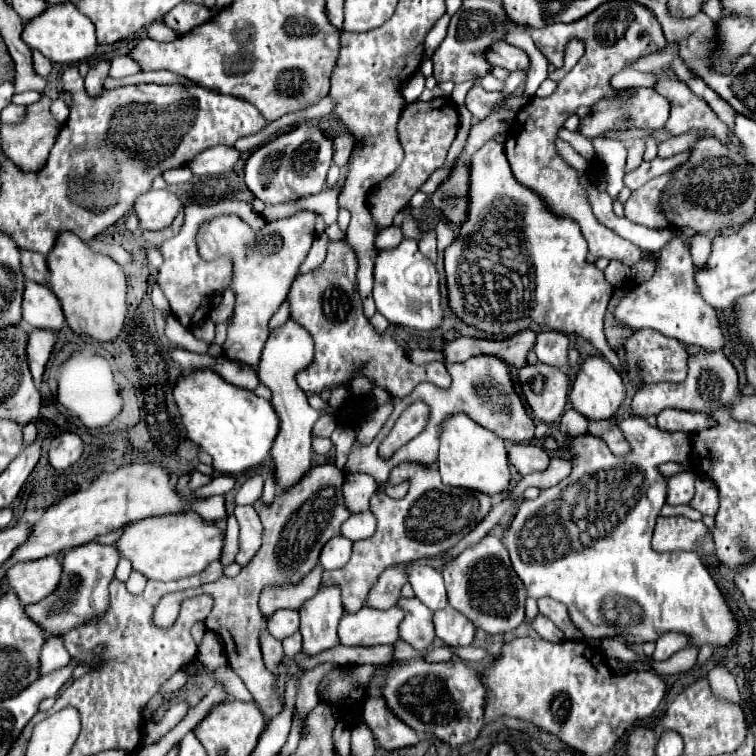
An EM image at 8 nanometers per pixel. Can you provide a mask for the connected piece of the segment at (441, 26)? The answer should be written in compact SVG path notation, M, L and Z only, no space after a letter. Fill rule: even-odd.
M442 15L440 21L436 21L436 25L428 31L428 35L426 35L426 45L424 45L424 47L426 47L426 49L424 49L424 59L430 59L432 53L436 51L436 47L444 41L448 23L450 23L450 17L448 17L448 15Z

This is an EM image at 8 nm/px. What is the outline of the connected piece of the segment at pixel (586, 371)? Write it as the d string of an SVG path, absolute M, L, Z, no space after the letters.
M588 357L582 369L578 371L570 391L572 407L590 421L602 421L602 419L612 419L618 413L624 399L626 399L626 385L622 377L614 371L614 367L602 357Z

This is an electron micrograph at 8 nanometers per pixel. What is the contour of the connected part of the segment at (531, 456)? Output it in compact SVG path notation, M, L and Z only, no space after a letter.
M528 443L510 445L508 459L522 475L528 475L534 471L546 471L550 465L550 455L542 447L528 445Z

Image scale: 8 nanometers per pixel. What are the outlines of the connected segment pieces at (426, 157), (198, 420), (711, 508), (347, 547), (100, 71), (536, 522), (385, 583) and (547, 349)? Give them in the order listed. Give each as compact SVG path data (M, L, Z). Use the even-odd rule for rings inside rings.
M432 99L428 103L416 101L416 103L410 103L408 107L404 107L404 111L400 115L400 123L398 123L400 143L406 153L404 161L396 169L396 173L392 173L392 177L384 179L384 183L378 183L372 189L372 193L368 195L368 201L366 201L366 205L374 217L374 223L380 229L390 227L394 215L410 203L410 197L418 191L418 187L422 183L426 183L426 179L444 165L444 159L456 137L456 131L458 131L458 111L456 111L456 105L452 99Z
M212 369L182 373L176 379L172 393L188 439L212 457L214 473L236 475L258 467L270 455L280 425L270 401L256 397L248 389L226 383Z
M698 477L696 479L696 495L692 497L692 501L688 505L692 509L698 509L702 515L714 517L716 511L718 511L718 491L716 491L716 487L708 479Z
M334 537L324 545L324 551L320 553L320 565L328 571L340 569L348 563L352 553L352 541L346 537Z
M98 61L98 63L94 63L94 67L88 71L88 75L86 75L86 91L88 91L88 95L96 97L96 95L102 93L104 79L108 77L108 67L110 67L108 61Z
M628 417L620 421L618 427L632 445L632 453L616 457L600 437L580 435L566 447L574 457L572 475L560 485L540 491L538 499L522 501L506 537L502 539L510 553L512 567L532 599L552 597L564 603L572 623L584 633L586 639L620 637L634 645L656 641L668 631L678 631L688 633L692 637L692 645L696 647L714 643L716 647L724 649L734 641L738 623L714 579L702 565L698 553L656 553L650 547L656 517L666 503L666 477L662 477L656 467L668 461L666 457L670 457L670 461L684 463L692 449L690 435L680 431L662 431L648 425L642 417Z
M410 563L388 567L380 575L378 583L370 589L366 605L374 607L374 609L390 609L390 607L394 607L396 599L400 599L402 585L408 581L408 567L410 567Z
M540 331L536 339L536 355L540 363L566 369L568 367L570 339L558 331Z

